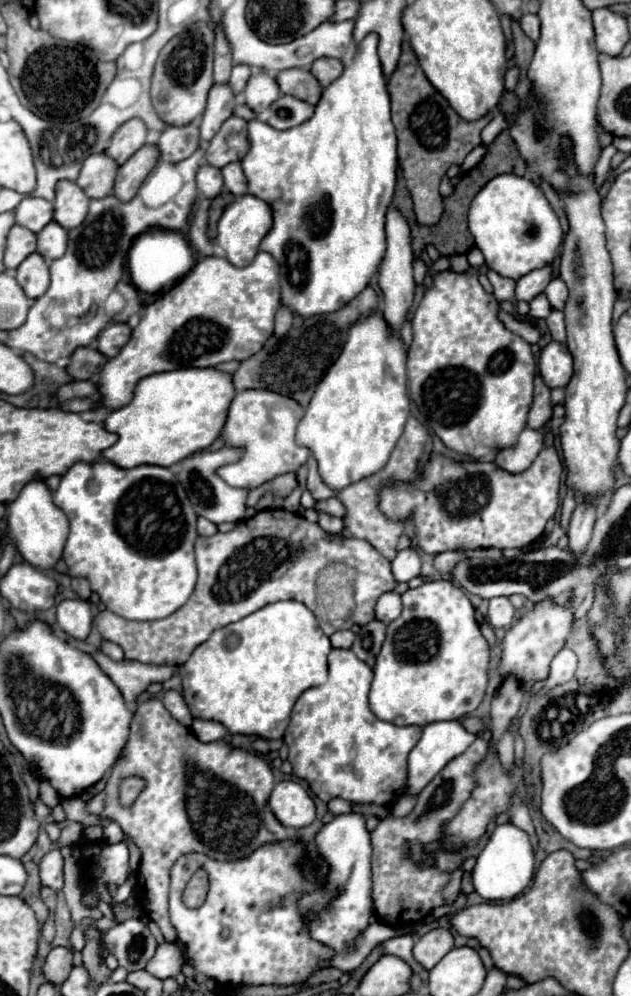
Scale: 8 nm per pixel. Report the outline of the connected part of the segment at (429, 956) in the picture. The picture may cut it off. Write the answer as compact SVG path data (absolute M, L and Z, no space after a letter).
M435 928L421 936L413 946L413 958L425 968L431 970L449 950L453 948L453 936L449 928Z

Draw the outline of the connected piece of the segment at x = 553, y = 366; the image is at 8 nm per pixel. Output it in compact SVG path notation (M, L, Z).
M549 342L539 356L539 374L549 388L565 388L573 376L573 360L565 344Z

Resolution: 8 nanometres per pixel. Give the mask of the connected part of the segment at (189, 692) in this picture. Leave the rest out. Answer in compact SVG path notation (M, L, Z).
M295 600L273 602L235 624L215 630L207 642L193 650L189 660L181 666L181 676L185 674L183 698L193 718L221 722L231 734L253 734L267 740L277 740L283 736L289 724L289 714L295 700L307 688L327 682L329 652L331 642L305 604Z

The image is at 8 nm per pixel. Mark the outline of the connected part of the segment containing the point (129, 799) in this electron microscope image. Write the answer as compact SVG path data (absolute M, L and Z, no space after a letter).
M129 777L123 780L119 788L119 798L121 804L123 806L130 806L133 804L141 792L143 784L145 784L145 782L143 782L143 779L138 777Z

